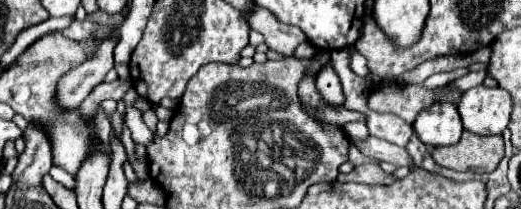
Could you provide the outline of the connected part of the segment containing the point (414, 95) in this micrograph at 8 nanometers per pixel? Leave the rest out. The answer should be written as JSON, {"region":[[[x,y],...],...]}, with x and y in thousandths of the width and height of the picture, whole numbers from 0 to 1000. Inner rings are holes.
{"region":[[[749,402],[743,416],[731,416],[716,431],[706,459],[704,502],[712,531],[724,541],[754,541],[766,550],[770,569],[777,569],[785,598],[793,598],[800,541],[812,512],[823,512],[835,483],[881,483],[881,445],[862,445],[854,435],[854,416],[835,426],[835,435],[820,435],[808,407],[764,407]]]}

